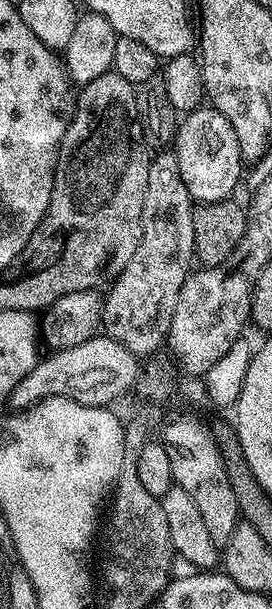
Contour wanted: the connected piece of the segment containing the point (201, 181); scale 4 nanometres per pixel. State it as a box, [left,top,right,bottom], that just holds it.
[171,105,243,204]

